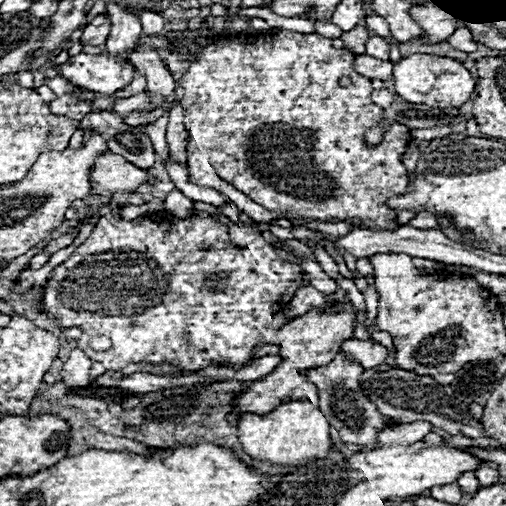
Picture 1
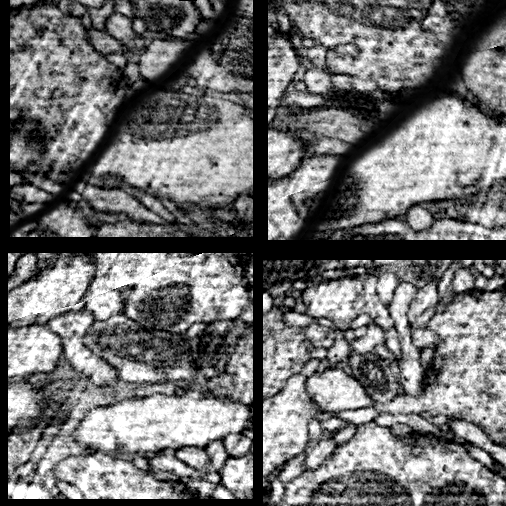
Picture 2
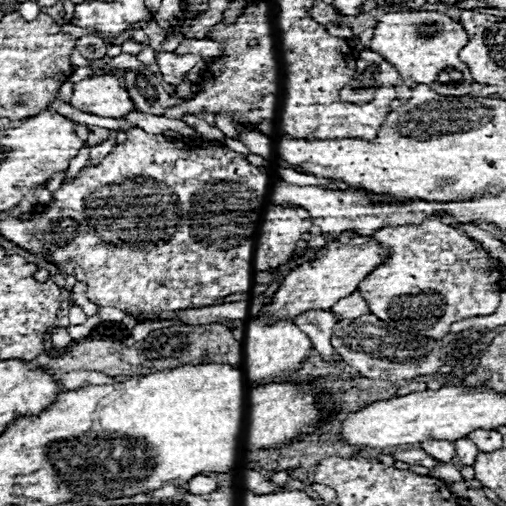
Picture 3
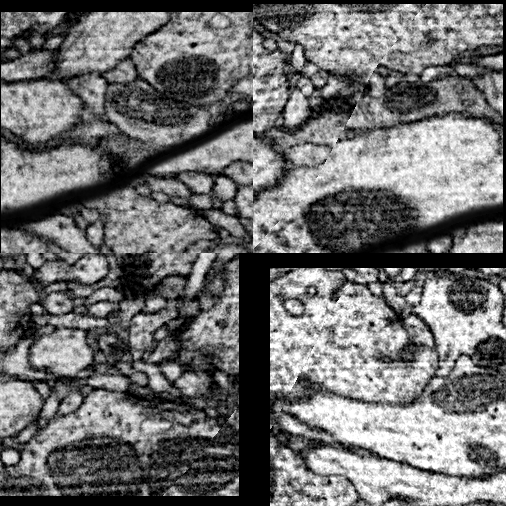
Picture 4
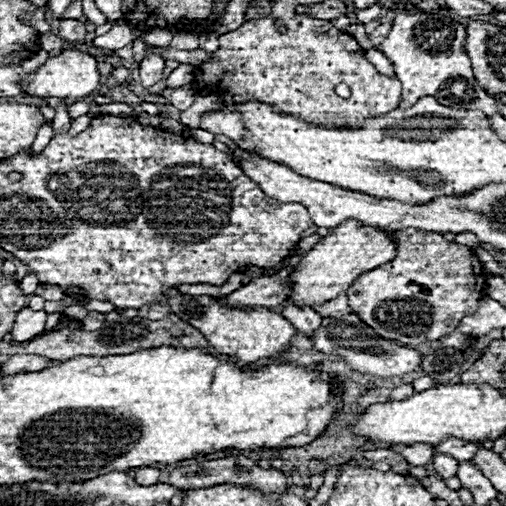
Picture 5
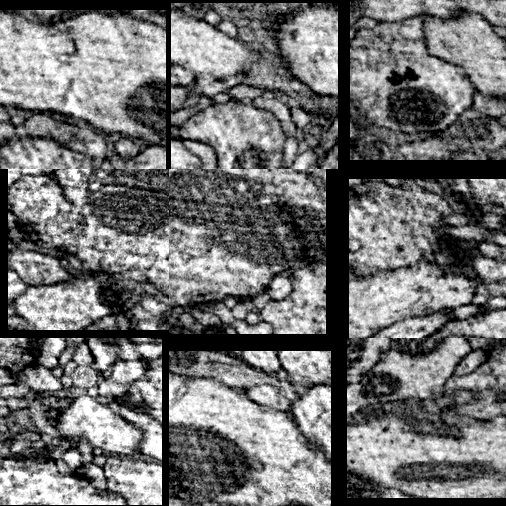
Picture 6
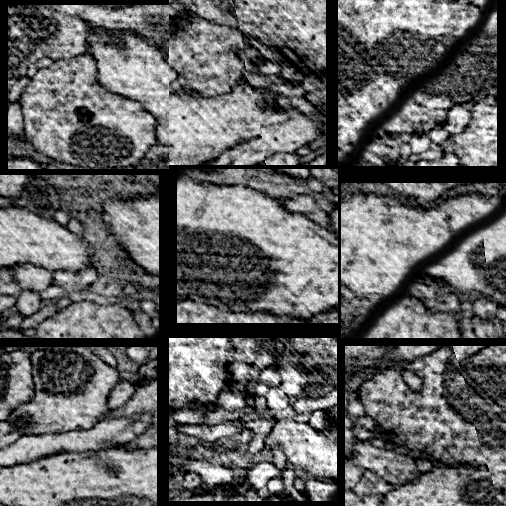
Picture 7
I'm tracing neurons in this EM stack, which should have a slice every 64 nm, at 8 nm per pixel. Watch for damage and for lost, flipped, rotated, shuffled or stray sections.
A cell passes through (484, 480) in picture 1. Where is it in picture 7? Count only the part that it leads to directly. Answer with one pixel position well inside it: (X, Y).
(28, 277)

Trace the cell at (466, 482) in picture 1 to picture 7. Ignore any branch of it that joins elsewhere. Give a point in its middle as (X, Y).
(27, 304)

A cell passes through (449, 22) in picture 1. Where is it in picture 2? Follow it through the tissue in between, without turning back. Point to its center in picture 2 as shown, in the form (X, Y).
(164, 9)

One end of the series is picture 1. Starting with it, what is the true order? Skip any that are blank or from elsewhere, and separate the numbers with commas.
1, 2, 3, 4, 5, 6, 7

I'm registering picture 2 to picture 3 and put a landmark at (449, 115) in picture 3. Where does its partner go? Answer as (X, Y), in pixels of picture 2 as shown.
(171, 115)

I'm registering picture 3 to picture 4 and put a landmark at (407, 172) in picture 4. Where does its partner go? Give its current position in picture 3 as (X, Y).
(160, 412)

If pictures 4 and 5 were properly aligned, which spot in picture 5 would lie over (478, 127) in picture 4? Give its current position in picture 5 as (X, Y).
(190, 361)

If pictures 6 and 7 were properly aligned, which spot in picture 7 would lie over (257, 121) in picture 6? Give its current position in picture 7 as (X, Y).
(115, 320)

